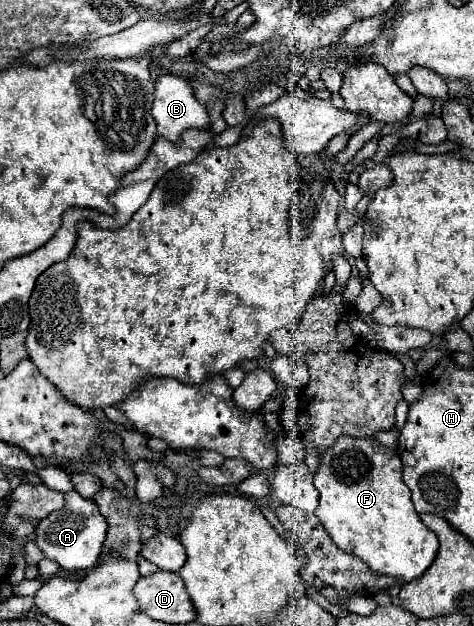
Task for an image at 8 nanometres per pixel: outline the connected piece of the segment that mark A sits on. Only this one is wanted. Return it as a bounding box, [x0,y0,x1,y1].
[35,490,107,574]

